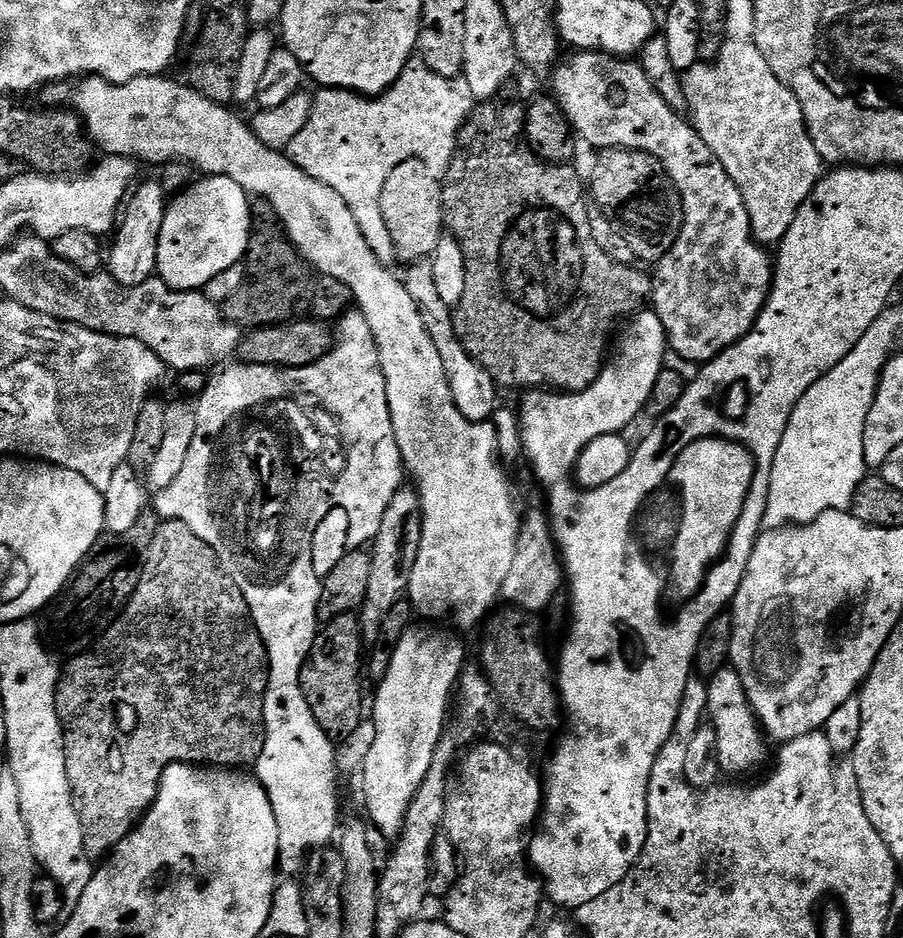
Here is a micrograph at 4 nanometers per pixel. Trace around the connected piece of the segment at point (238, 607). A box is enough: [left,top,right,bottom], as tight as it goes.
[56,520,268,858]

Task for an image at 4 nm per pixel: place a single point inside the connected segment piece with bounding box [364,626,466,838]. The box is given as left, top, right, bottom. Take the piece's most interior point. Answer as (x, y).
(426, 665)

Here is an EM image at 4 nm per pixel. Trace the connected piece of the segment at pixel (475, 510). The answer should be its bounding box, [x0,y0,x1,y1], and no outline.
[42,74,522,630]

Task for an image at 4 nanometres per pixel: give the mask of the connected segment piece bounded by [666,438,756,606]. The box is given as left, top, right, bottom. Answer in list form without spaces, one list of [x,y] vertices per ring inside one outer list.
[[[709,438],[694,442],[682,452],[676,460],[676,474],[684,479],[684,493],[687,497],[686,514],[682,516],[676,542],[670,553],[669,571],[666,576],[666,596],[676,606],[695,599],[704,586],[704,580],[712,565],[724,555],[728,548],[728,540],[736,528],[738,518],[742,514],[742,506],[746,502],[746,494],[752,485],[756,473],[756,459],[746,446],[735,444],[733,440]]]

